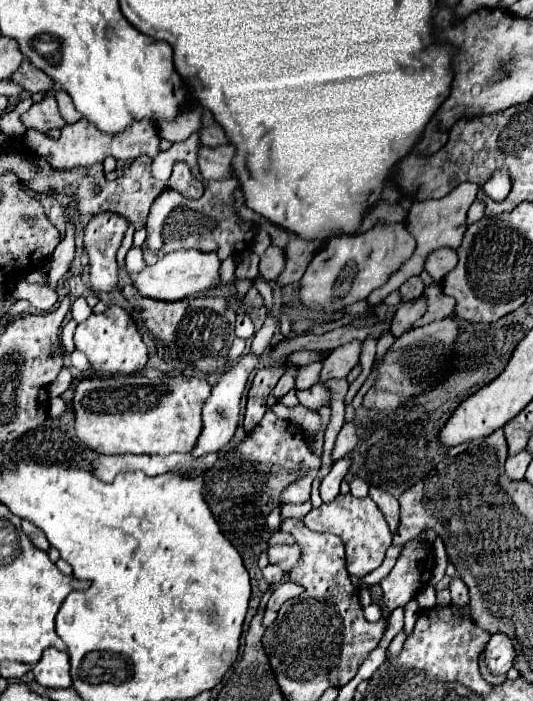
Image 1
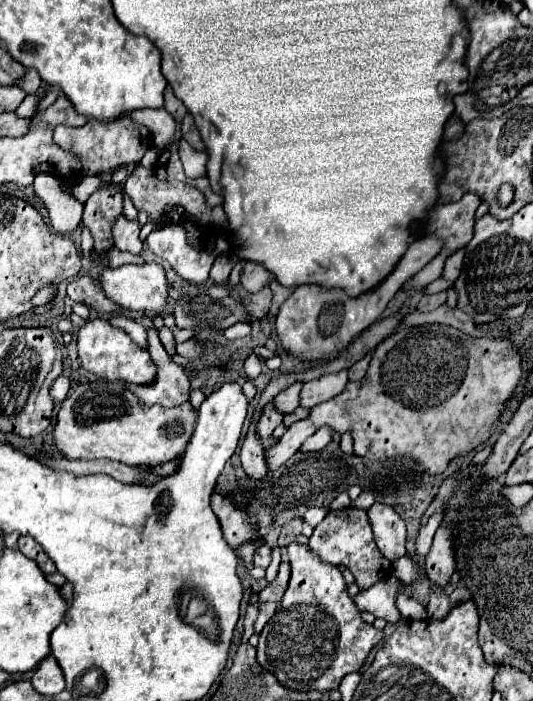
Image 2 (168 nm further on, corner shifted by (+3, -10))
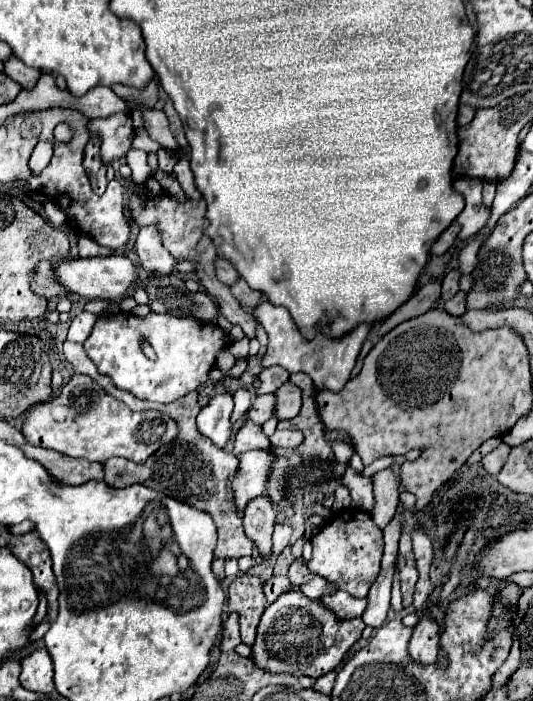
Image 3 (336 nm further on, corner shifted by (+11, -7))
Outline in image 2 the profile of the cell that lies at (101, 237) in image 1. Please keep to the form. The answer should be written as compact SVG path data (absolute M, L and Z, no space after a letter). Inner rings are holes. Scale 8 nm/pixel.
M105 184L85 202L83 226L89 228L95 240L97 254L103 254L113 246L113 226L121 214L123 214L121 194L117 190L107 188Z

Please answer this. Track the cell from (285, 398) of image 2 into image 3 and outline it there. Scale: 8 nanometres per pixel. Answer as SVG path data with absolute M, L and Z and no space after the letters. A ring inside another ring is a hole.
M259 395L251 403L247 411L247 419L257 425L263 425L269 417L273 417L273 395Z

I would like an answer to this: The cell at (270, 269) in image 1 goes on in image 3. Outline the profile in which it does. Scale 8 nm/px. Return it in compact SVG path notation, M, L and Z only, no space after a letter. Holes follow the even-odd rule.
M215 259L215 275L225 285L233 285L239 279L235 267L229 261L225 261L225 259Z

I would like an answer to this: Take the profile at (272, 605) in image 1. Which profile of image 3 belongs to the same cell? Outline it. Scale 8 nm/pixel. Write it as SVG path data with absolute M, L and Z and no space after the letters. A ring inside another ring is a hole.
M239 575L227 589L227 613L239 615L241 641L245 645L253 645L259 619L265 611L265 595L261 587L261 579L255 575Z

